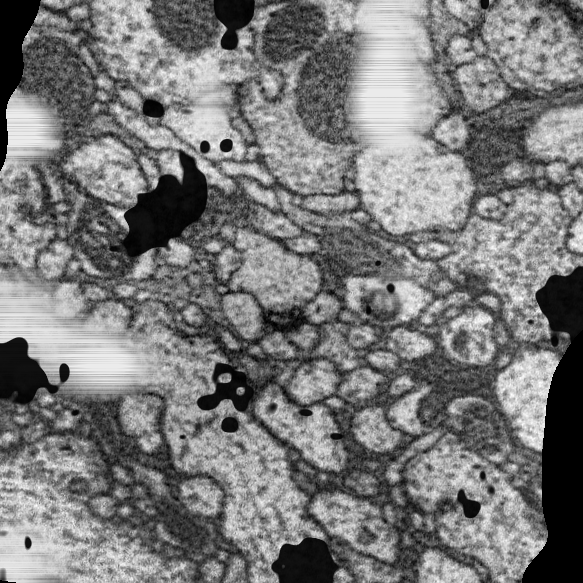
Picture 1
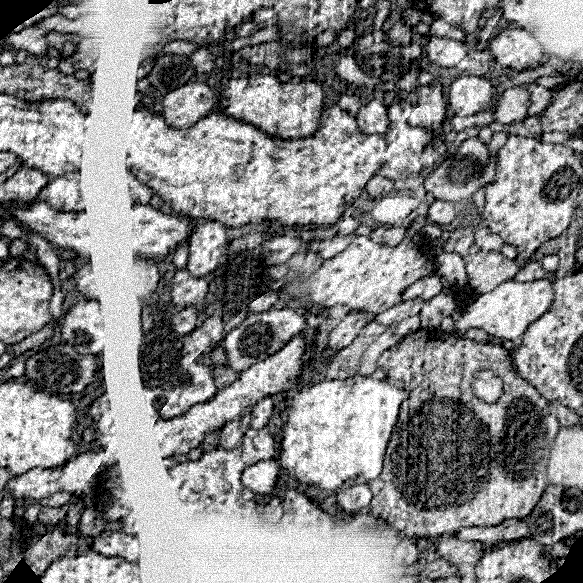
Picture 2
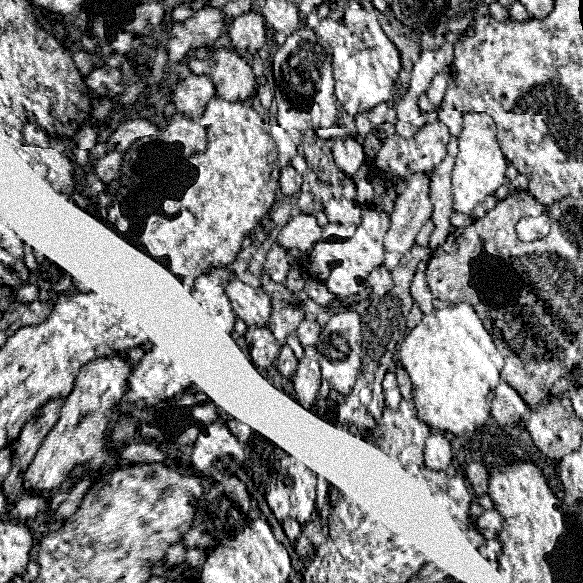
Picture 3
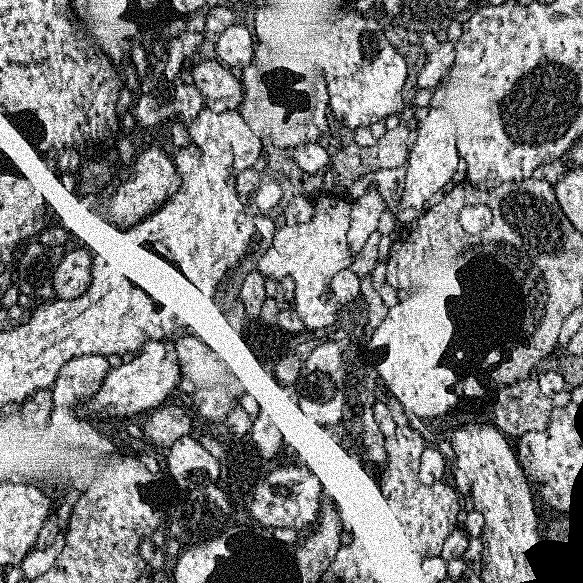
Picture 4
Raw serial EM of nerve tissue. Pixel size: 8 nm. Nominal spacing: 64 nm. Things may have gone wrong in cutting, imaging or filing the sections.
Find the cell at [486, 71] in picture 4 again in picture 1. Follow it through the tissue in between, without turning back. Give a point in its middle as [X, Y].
[165, 19]

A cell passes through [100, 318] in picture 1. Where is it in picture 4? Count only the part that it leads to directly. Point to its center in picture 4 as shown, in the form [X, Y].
[222, 92]

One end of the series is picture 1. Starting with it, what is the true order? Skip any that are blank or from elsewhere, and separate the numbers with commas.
1, 3, 4, 2

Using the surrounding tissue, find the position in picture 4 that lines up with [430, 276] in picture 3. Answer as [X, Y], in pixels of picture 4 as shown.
[390, 272]

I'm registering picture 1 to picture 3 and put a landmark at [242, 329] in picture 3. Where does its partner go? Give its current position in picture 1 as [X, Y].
[334, 401]

